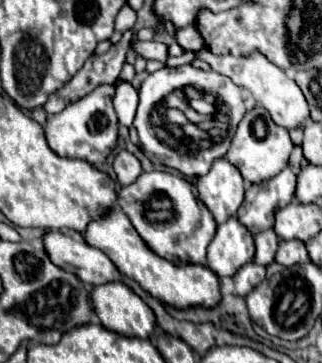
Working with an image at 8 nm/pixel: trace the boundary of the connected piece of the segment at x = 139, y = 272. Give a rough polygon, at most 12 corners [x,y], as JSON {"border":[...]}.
{"border":[[119,206],[83,232],[161,304],[221,302],[219,276],[151,252]]}

